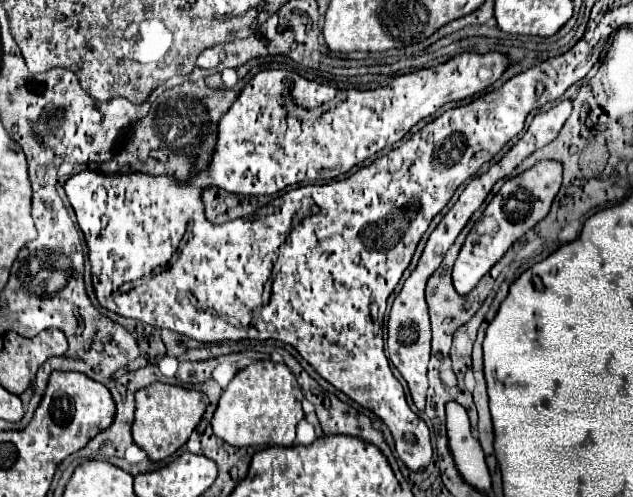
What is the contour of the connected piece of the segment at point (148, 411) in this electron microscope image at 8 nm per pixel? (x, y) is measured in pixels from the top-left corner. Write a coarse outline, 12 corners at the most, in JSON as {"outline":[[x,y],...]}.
{"outline":[[153,383],[135,393],[133,441],[173,455],[207,407],[201,391]]}

